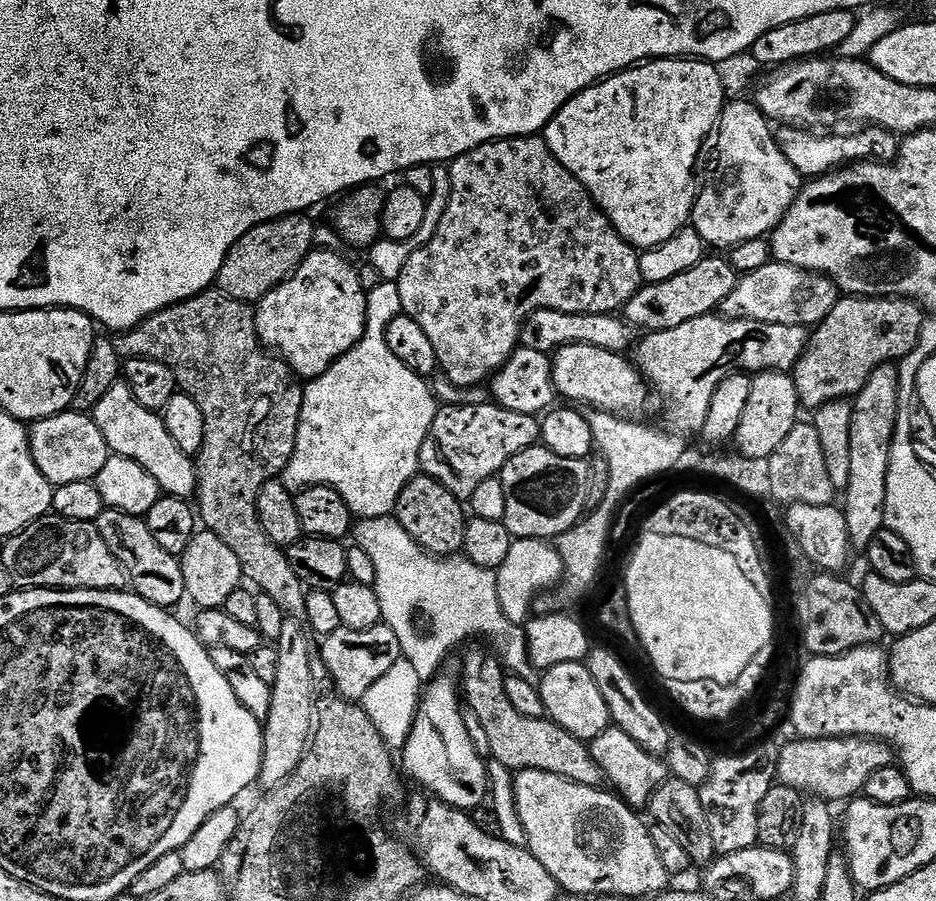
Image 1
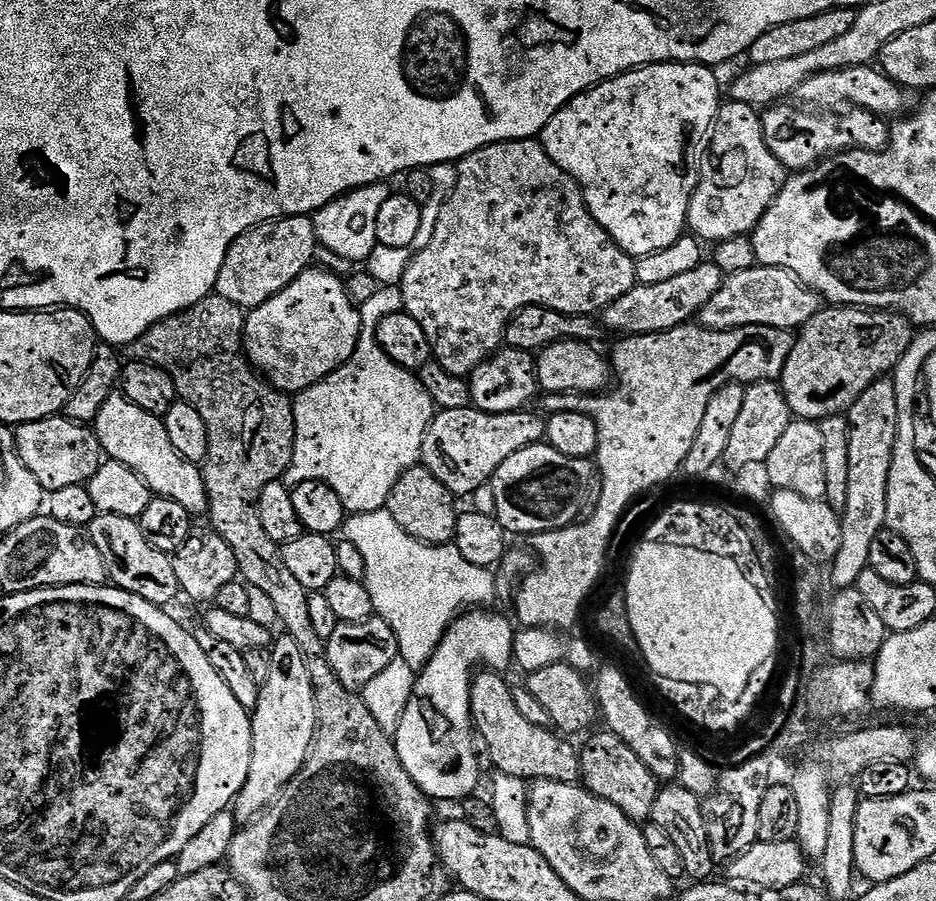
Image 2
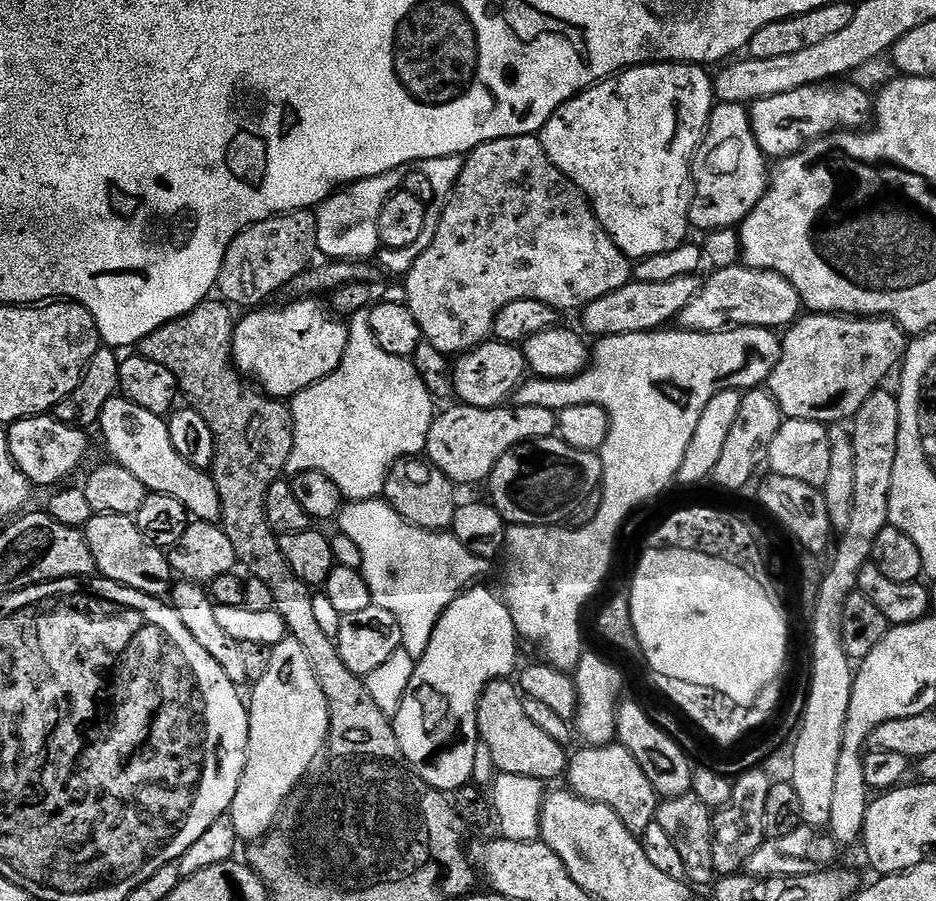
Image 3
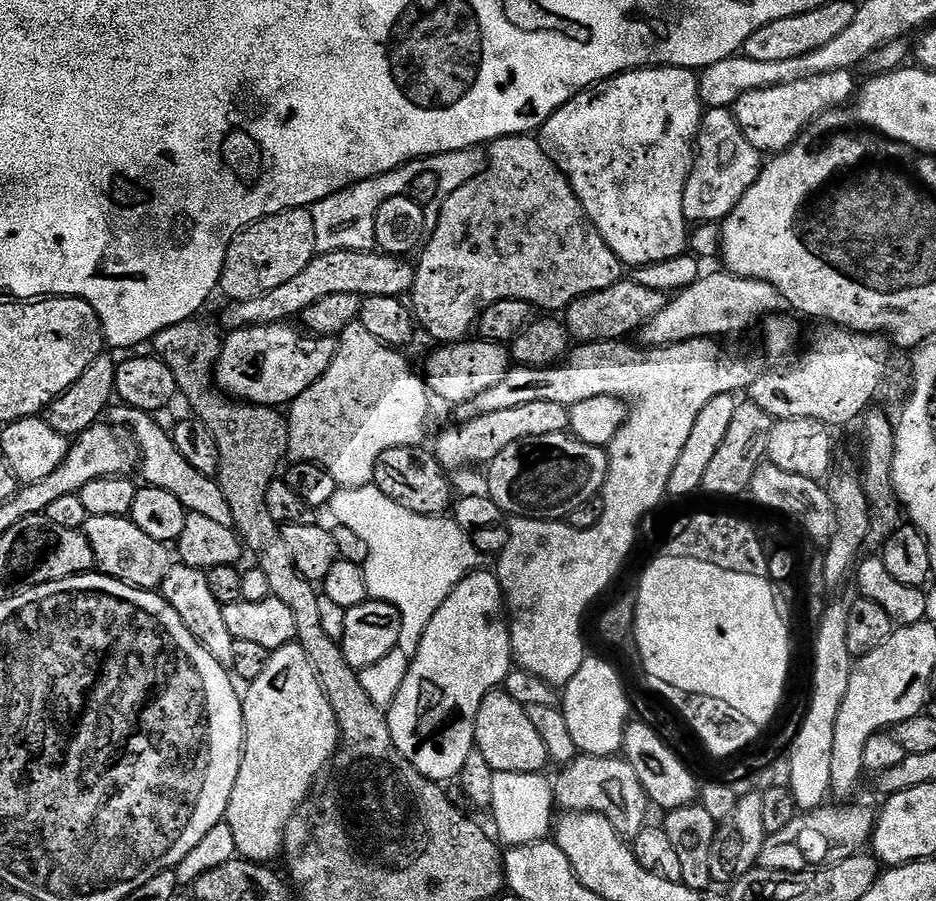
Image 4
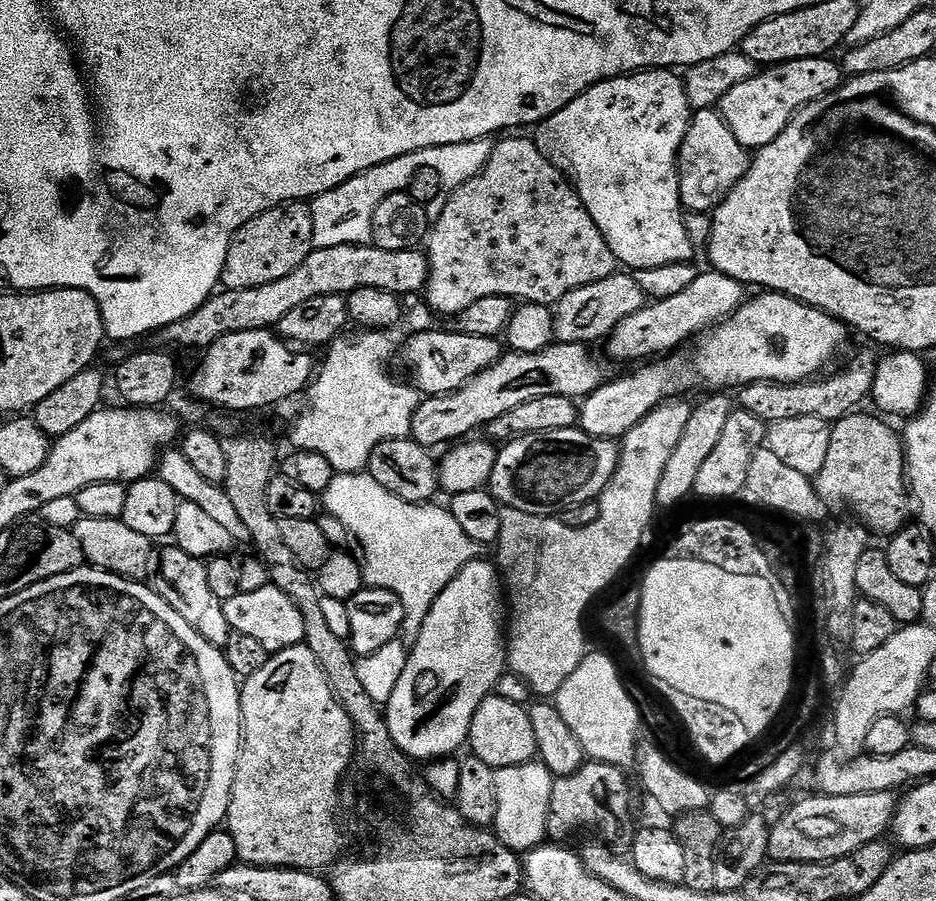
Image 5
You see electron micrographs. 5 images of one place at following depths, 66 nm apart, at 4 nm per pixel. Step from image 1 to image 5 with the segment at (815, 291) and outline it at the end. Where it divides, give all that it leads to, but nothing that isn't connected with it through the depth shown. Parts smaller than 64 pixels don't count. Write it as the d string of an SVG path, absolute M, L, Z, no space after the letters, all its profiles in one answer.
M701 271L696 275L694 283L686 286L682 294L674 294L674 298L649 302L638 314L626 318L626 322L616 327L606 341L609 354L616 360L648 362L653 358L672 354L679 344L686 343L691 336L692 339L699 337L700 333L715 328L723 320L729 320L746 303L745 285L721 272L707 271Z

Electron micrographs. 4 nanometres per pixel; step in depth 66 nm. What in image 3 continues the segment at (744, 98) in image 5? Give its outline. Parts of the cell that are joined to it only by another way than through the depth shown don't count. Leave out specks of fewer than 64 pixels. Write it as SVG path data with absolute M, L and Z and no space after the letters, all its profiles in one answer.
M831 83L802 86L790 94L774 94L774 98L756 100L748 108L754 138L769 158L794 156L813 141L837 130L864 130L874 120L874 100L856 84L832 88Z

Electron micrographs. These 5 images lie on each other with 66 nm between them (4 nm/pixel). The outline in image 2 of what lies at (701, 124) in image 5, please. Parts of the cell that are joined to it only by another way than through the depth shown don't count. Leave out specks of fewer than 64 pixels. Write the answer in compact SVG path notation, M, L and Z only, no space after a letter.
M729 99L721 103L720 112L716 115L716 122L706 144L707 148L708 153L705 154L704 160L702 156L698 164L698 183L688 207L688 228L691 235L701 242L719 242L748 236L756 231L758 222L764 217L768 207L775 202L786 179L786 169L782 162L772 153L770 146L766 146L761 113L746 106L746 102Z

